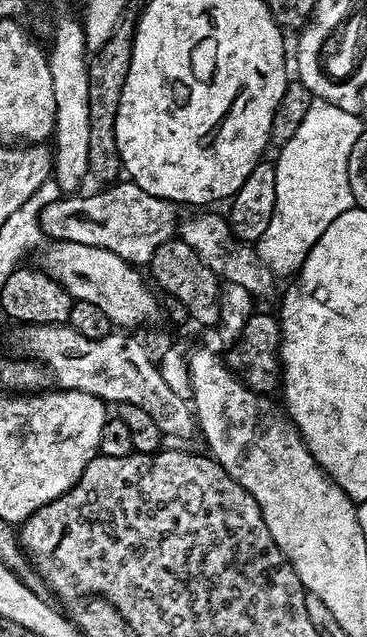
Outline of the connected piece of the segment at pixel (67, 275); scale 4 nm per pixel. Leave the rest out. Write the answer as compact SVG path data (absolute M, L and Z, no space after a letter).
M49 241L39 251L39 269L46 271L54 280L64 286L65 292L77 302L98 304L111 320L113 327L135 331L135 326L148 322L158 310L158 298L152 295L153 287L146 281L139 269L131 262L122 260L106 248L94 248L90 244Z

